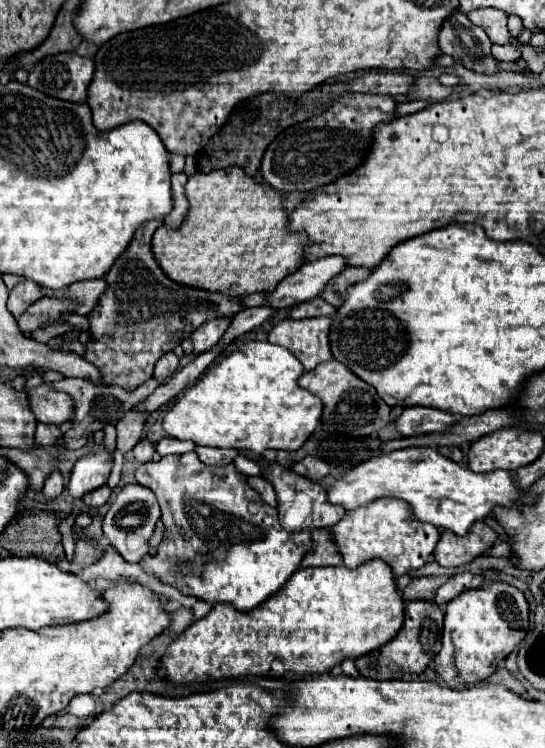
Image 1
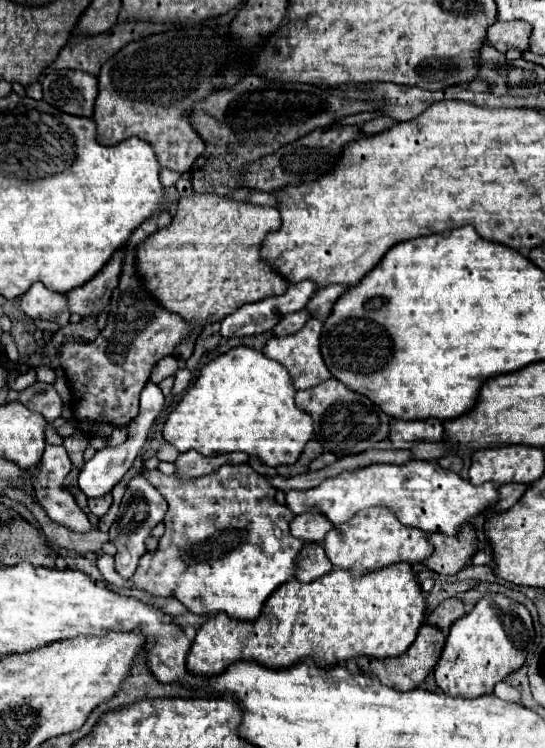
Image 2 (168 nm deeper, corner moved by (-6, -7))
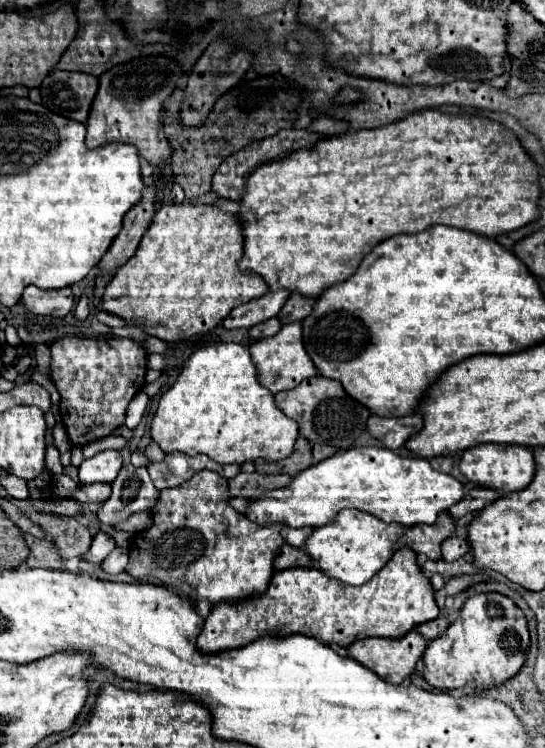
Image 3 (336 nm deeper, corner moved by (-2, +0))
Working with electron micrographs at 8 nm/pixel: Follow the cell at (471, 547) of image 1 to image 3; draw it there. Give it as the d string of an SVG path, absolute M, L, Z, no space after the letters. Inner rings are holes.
M440 513L438 521L434 525L414 525L406 529L402 535L402 541L398 547L408 547L414 553L424 553L432 561L442 559L442 541L452 537L456 531L456 521L450 517L450 513Z

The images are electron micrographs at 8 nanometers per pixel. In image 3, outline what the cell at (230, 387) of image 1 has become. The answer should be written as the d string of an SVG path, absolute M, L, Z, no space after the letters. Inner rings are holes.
M218 343L218 345L212 345L212 347L204 347L204 349L198 349L184 365L182 373L178 375L176 383L162 395L160 399L160 405L158 405L158 411L152 419L152 427L150 427L150 435L152 439L162 447L164 453L174 453L174 451L180 451L180 453L186 453L186 455L198 455L198 453L204 453L208 455L210 459L214 459L216 463L244 463L244 461L256 461L256 459L266 459L266 461L280 461L280 459L286 459L292 451L294 451L294 445L296 445L296 439L298 439L298 423L290 417L286 417L276 401L274 401L274 395L270 393L270 389L266 389L260 381L258 381L258 371L256 371L256 363L252 361L250 357L250 351L246 345L242 343Z

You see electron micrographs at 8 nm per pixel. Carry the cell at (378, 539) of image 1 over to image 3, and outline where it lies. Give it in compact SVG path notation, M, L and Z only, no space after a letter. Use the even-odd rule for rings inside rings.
M344 509L330 523L314 529L314 533L306 539L306 551L330 577L348 585L362 585L392 559L394 545L404 531L404 525L384 523L366 511Z

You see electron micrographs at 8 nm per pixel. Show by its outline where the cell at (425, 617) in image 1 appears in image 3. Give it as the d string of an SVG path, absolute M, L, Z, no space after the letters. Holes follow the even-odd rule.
M416 629L400 639L360 639L348 647L348 655L390 683L404 683L424 655L428 639Z

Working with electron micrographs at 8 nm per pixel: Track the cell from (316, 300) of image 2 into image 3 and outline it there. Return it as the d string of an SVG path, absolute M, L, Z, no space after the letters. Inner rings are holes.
M292 293L290 299L286 301L286 305L280 309L278 319L282 323L292 323L292 321L302 321L304 317L308 317L314 311L316 305L316 297L306 297L300 293Z

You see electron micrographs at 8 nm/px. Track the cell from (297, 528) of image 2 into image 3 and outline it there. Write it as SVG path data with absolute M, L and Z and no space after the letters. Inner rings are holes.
M282 527L282 537L286 539L286 543L294 545L294 547L304 547L304 541L310 537L314 529L310 527L302 527L302 529L290 529L290 527Z

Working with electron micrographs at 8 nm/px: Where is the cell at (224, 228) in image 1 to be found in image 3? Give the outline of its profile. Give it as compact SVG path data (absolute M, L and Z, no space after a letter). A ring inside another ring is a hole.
M170 203L162 205L150 227L146 229L136 253L126 265L122 265L112 281L106 285L102 309L114 313L126 321L136 321L146 327L154 337L174 343L196 333L214 329L234 307L262 297L268 293L266 281L254 271L242 271L238 267L244 253L244 227L238 215L224 213L216 205L192 205L192 203Z

